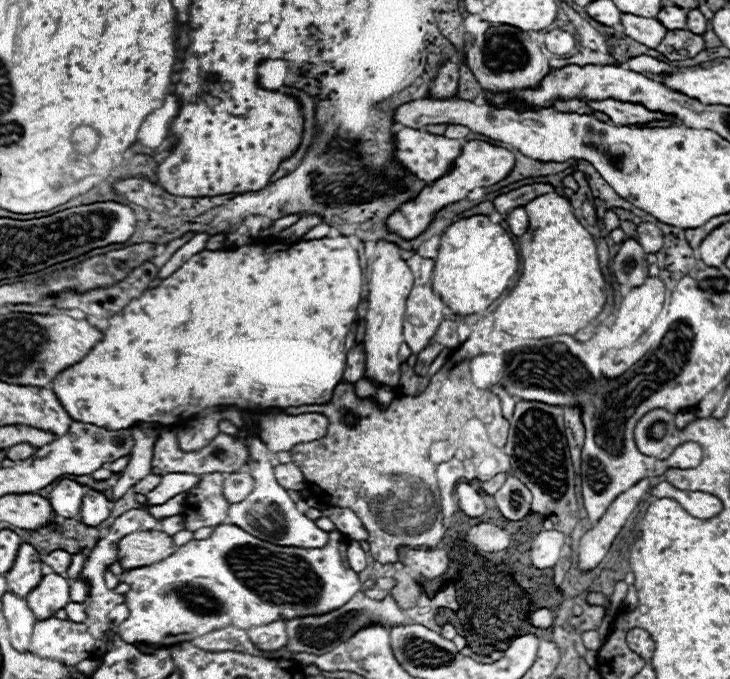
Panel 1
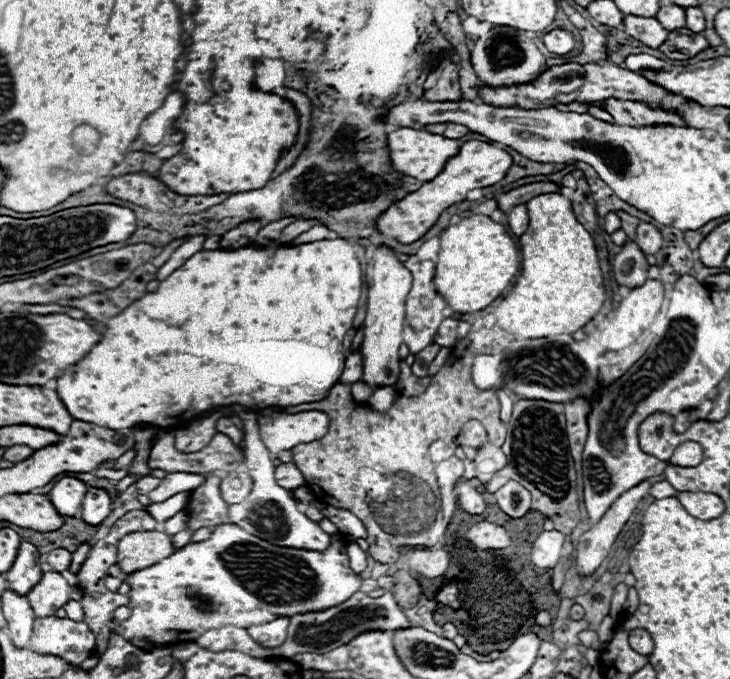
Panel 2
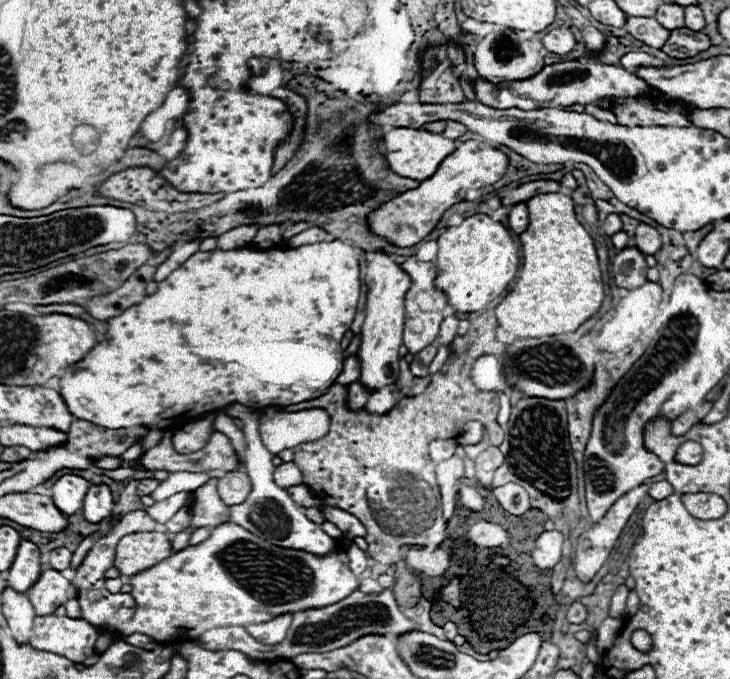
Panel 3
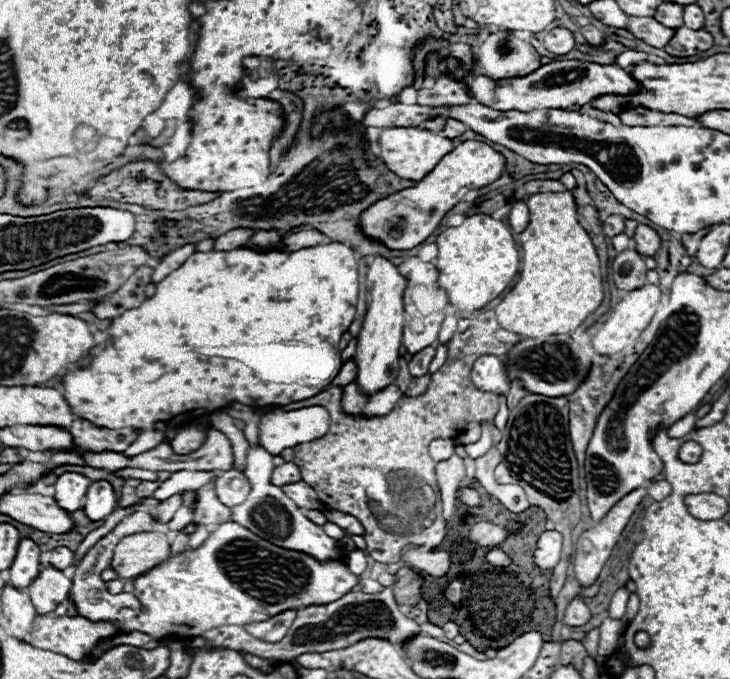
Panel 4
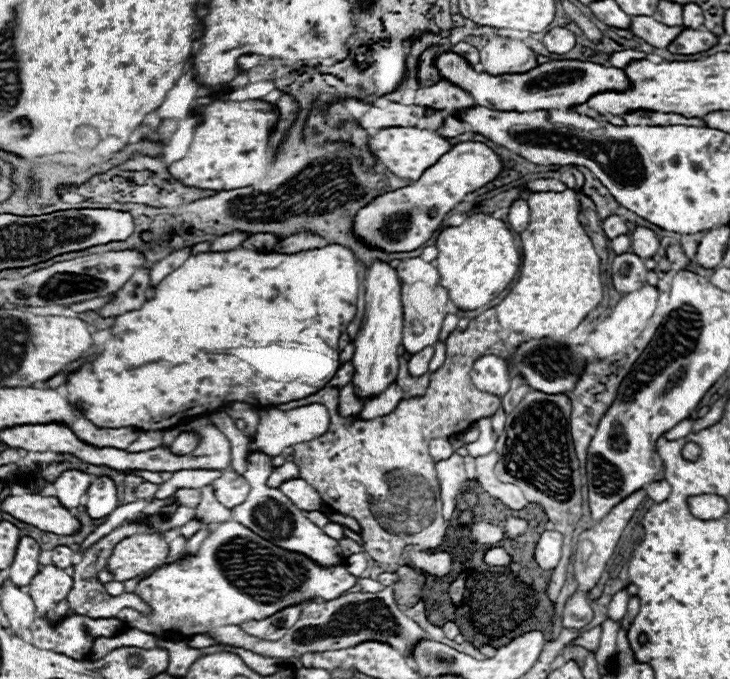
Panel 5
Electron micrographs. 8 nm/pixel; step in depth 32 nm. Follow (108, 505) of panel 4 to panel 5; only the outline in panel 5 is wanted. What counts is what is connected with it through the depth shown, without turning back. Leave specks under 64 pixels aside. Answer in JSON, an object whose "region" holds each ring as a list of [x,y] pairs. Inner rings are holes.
{"region":[[[98,476],[92,480],[88,488],[88,502],[86,510],[92,518],[108,516],[118,506],[118,490],[116,482],[108,476]]]}

